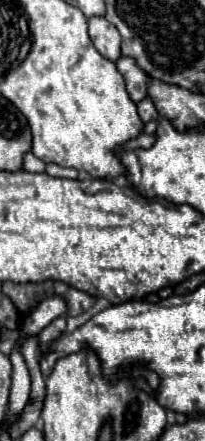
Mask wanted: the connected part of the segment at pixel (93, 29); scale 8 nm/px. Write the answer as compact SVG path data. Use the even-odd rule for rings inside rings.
M90 17L88 19L90 27L90 39L94 47L110 61L116 61L120 57L120 33L118 29L106 21L104 17Z

